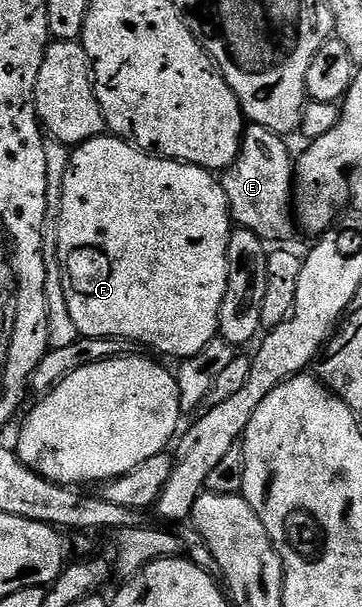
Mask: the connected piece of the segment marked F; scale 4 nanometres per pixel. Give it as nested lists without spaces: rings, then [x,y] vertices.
[[[102,133],[70,150],[61,190],[61,224],[57,228],[57,256],[63,277],[63,293],[67,297],[67,310],[71,312],[71,321],[75,321],[78,336],[87,339],[130,339],[142,348],[154,347],[158,356],[170,355],[174,361],[195,357],[195,353],[199,353],[199,349],[203,349],[207,341],[218,338],[221,329],[219,313],[229,280],[227,241],[231,230],[231,216],[227,193],[214,172],[204,171],[202,167],[190,163],[181,163],[178,159],[163,159],[160,155],[151,155],[112,133]]]

